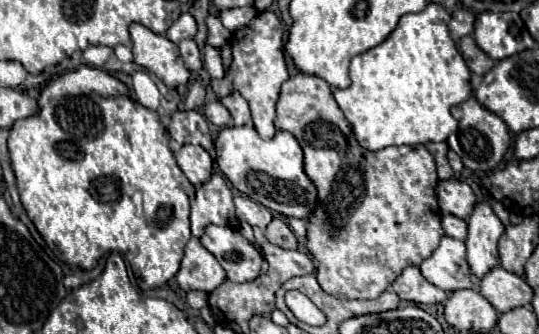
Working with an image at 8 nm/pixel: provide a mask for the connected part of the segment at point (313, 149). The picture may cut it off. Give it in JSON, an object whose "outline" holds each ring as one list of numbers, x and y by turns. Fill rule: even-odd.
{"outline":[[302,71,282,85,276,113,276,129,296,137,304,151,304,173,318,189,318,205,308,215,306,247,318,261,316,279,328,295,338,299,374,299,384,293,408,265,420,265,434,253,444,229,440,225,440,209,434,193,434,185,438,183,436,165,424,145,386,147,380,151,360,147,350,123,332,97,330,85,322,77]]}

